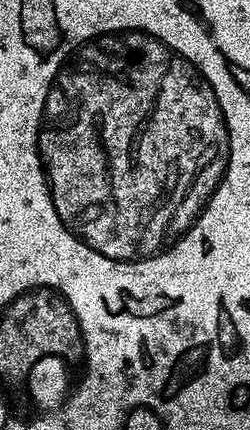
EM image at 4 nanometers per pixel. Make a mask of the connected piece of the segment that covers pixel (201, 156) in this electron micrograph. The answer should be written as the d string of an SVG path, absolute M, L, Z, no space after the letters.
M121 31L85 43L61 67L46 97L38 150L48 176L48 187L52 190L54 209L66 229L77 235L90 249L106 257L135 261L157 254L169 241L183 235L200 216L201 207L208 202L208 196L219 185L224 170L228 168L228 126L224 123L224 114L212 86L200 76L193 63L187 63L162 40L144 31Z

